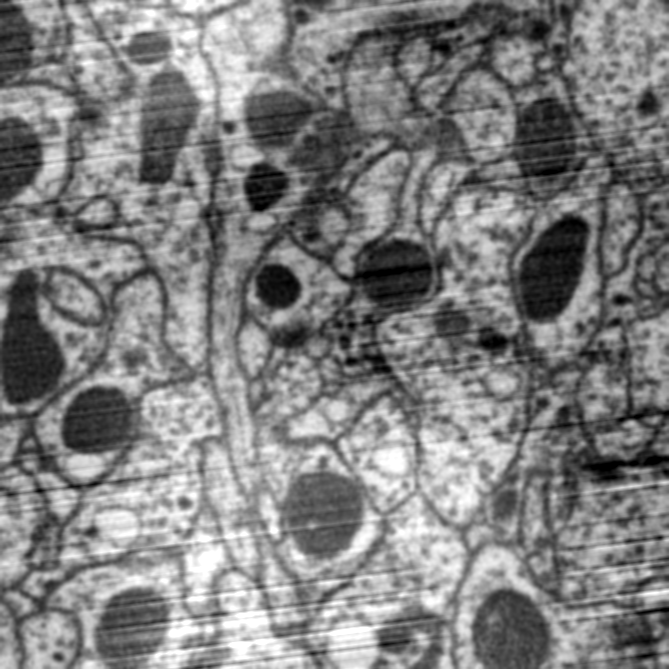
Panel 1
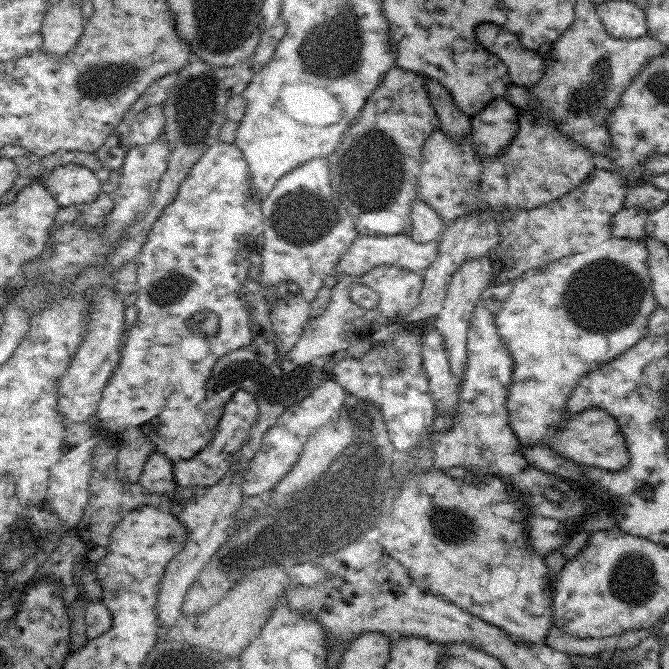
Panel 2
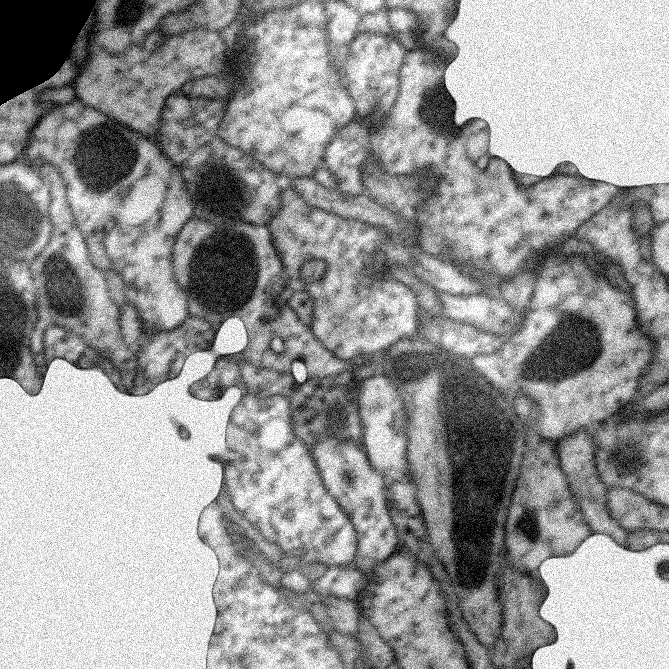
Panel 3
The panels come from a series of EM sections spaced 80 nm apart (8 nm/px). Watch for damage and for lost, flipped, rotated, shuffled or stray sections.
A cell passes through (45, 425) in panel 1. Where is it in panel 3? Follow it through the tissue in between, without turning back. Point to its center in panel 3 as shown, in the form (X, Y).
(439, 123)

